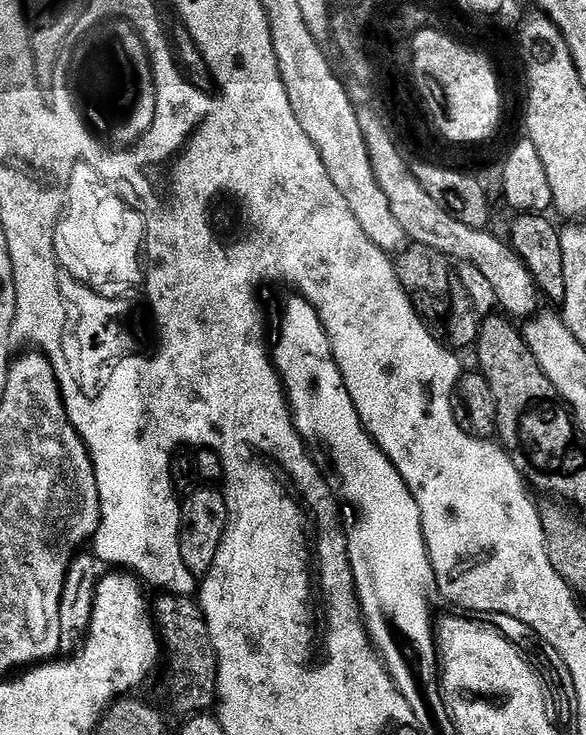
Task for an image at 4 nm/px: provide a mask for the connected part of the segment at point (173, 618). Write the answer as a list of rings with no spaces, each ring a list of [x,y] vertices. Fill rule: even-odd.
[[[171,594],[161,595],[161,600],[154,604],[154,619],[158,625],[158,631],[162,637],[162,652],[166,657],[166,668],[168,664],[168,688],[170,691],[176,695],[176,700],[181,704],[182,707],[188,711],[188,714],[200,714],[205,710],[211,709],[208,708],[217,703],[218,697],[216,694],[216,683],[218,682],[218,670],[220,669],[220,663],[218,662],[218,658],[216,657],[216,651],[214,650],[214,642],[212,641],[212,635],[210,634],[210,630],[208,629],[208,623],[206,622],[206,618],[204,617],[204,612],[200,609],[199,603],[195,599],[185,598],[182,596],[173,596]]]

